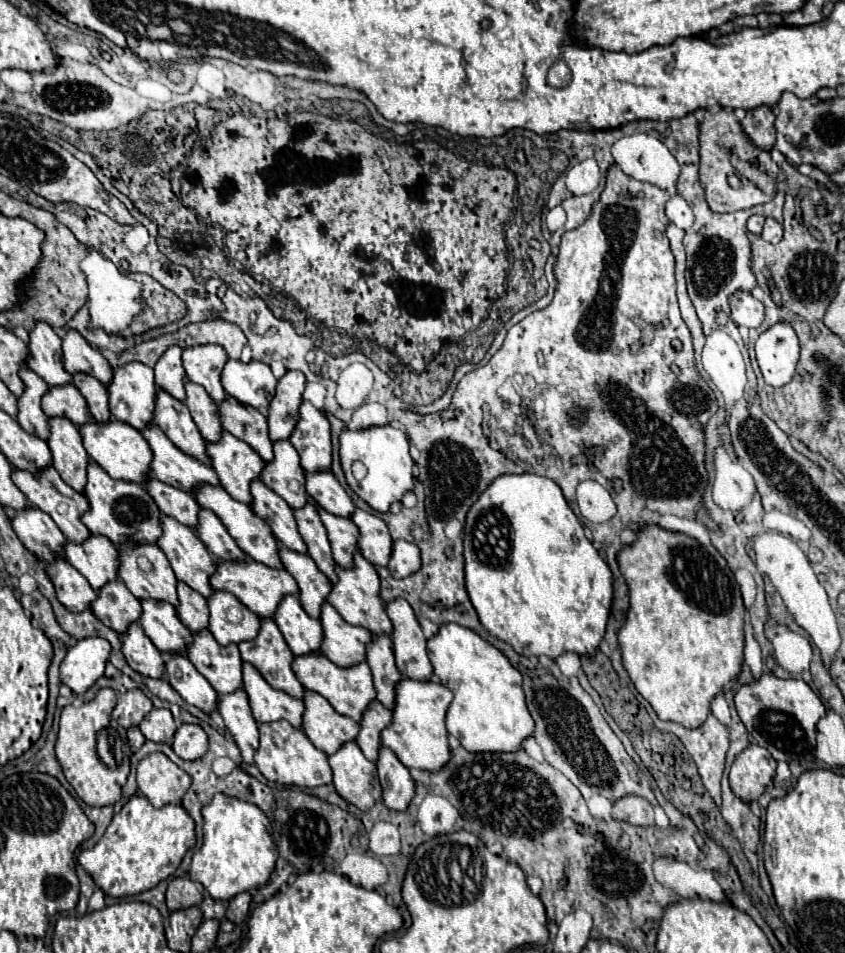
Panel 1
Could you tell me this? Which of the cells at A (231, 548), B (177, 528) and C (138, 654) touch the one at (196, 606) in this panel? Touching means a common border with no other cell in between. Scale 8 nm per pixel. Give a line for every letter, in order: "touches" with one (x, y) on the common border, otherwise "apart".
A: apart
B: touches (191, 588)
C: apart

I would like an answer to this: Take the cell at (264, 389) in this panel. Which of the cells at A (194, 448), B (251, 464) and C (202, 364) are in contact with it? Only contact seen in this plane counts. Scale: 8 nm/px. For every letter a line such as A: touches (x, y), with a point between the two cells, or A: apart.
A: apart
B: apart
C: touches (220, 380)

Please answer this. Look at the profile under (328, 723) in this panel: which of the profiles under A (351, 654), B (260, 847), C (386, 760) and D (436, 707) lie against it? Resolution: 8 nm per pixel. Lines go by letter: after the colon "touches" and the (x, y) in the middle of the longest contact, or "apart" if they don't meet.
A: apart
B: apart
C: apart
D: apart

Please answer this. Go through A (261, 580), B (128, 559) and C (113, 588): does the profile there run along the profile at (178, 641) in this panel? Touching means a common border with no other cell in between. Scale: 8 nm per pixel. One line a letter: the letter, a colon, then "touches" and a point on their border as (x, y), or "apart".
A: apart
B: touches (158, 600)
C: touches (141, 610)

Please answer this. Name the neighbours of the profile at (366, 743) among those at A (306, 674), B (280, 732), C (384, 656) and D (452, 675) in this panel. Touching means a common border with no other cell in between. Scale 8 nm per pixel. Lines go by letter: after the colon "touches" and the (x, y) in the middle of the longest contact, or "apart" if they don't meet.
A: touches (365, 709)
B: apart
C: touches (383, 704)
D: apart

